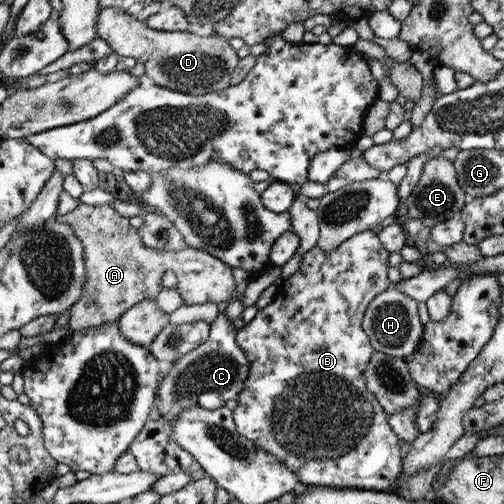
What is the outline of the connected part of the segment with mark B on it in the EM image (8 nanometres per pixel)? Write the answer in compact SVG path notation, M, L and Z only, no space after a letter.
M373 230L356 232L355 234L353 234L353 236L350 236L349 238L346 238L343 242L340 242L339 246L337 246L337 248L334 248L332 251L325 252L324 250L321 250L316 244L313 245L310 250L307 250L307 252L304 252L300 256L300 263L298 264L298 269L293 274L288 275L288 277L285 280L281 281L280 285L276 287L276 296L275 298L273 298L273 301L267 306L258 309L258 311L249 322L240 325L239 329L235 331L234 339L237 348L240 348L244 352L244 355L246 356L248 362L247 378L244 380L243 388L236 394L236 407L232 409L232 421L234 422L235 430L243 438L248 438L251 442L253 442L255 446L261 447L265 452L271 453L273 456L275 456L278 461L282 462L282 465L285 465L288 469L291 469L296 474L298 482L303 485L333 485L357 490L371 490L373 492L393 493L392 484L400 475L399 445L397 445L398 436L392 433L391 427L387 422L387 414L383 412L383 409L381 408L381 406L379 406L379 403L377 402L377 400L375 400L373 394L371 394L367 390L367 387L364 383L364 370L366 369L367 363L369 362L369 359L371 358L374 350L373 347L369 344L368 336L363 332L360 323L362 321L362 314L367 308L367 305L369 305L369 302L371 302L371 300L373 300L375 296L378 296L380 293L383 293L385 289L389 288L390 282L388 276L386 275L389 267L389 253L390 252L388 250L384 249L383 243L380 239L380 235Z

